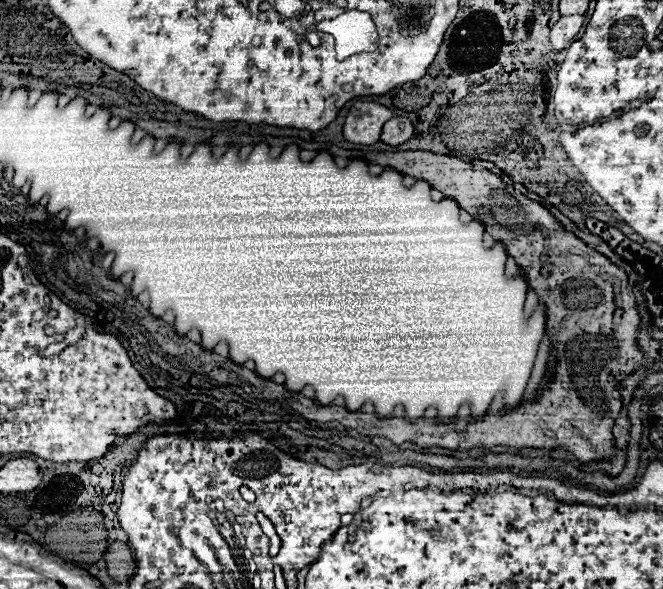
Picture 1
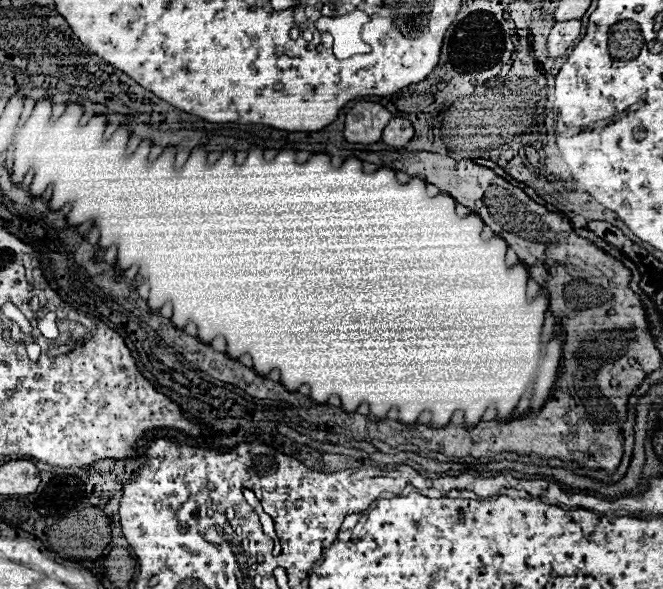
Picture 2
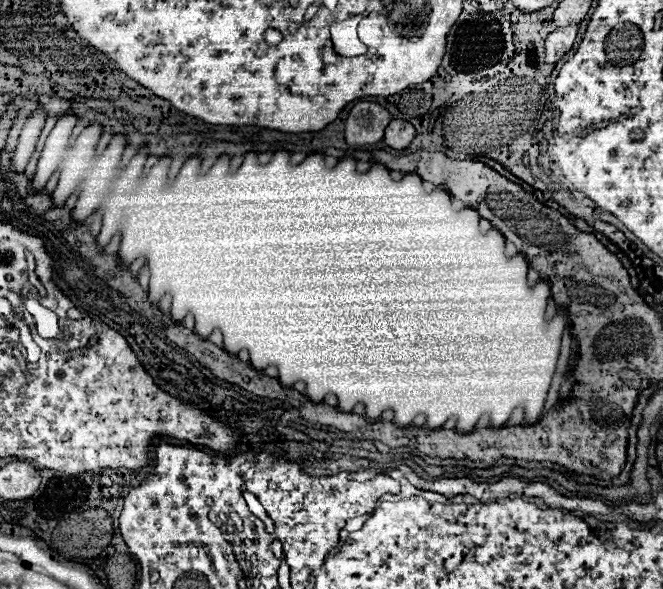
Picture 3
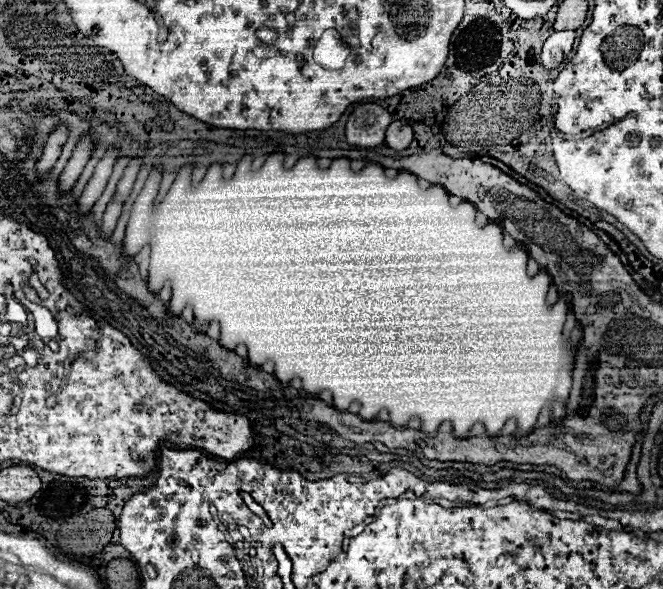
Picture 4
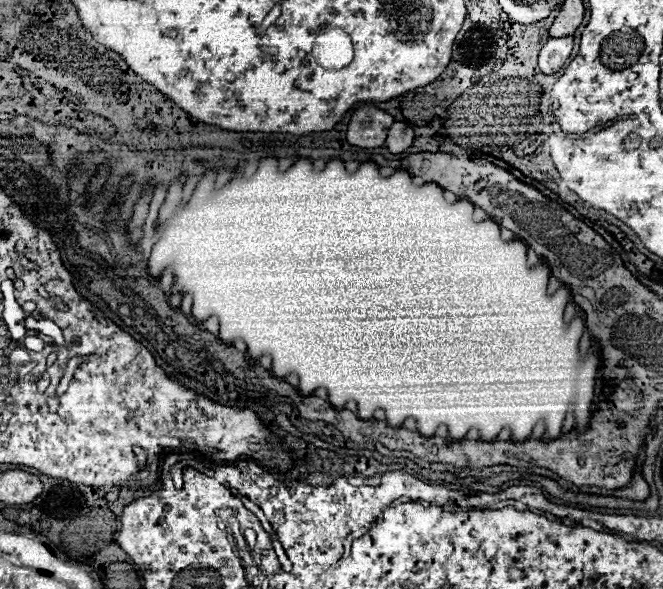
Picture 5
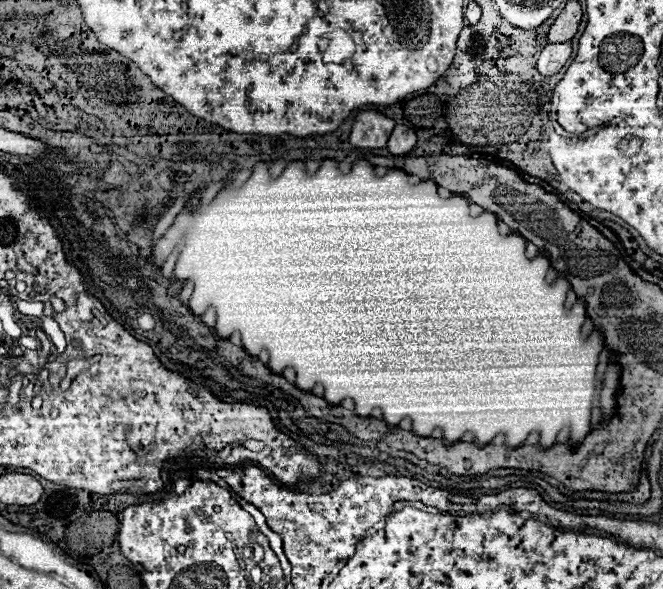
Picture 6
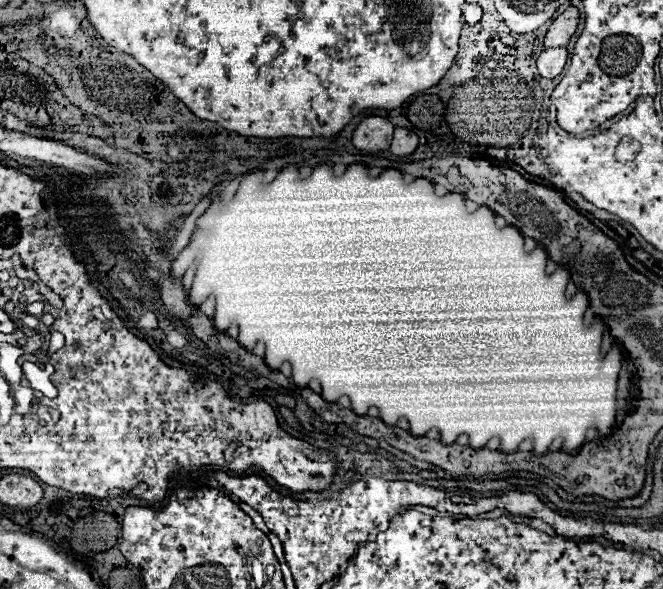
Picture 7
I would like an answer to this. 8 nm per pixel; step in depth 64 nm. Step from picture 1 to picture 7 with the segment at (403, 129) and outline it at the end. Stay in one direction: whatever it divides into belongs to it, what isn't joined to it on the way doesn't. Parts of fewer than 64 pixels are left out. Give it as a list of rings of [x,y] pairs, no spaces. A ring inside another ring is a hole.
[[[396,128],[390,152],[396,156],[408,156],[418,148],[418,136],[408,128]]]

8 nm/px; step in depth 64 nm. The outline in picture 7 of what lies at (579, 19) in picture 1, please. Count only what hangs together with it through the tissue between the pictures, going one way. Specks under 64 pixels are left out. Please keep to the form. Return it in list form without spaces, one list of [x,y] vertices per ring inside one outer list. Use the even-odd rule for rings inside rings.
[[[564,46],[564,48],[546,48],[546,50],[538,56],[540,76],[542,76],[542,78],[548,78],[548,80],[560,76],[562,70],[564,70],[566,58],[568,58],[566,46]]]

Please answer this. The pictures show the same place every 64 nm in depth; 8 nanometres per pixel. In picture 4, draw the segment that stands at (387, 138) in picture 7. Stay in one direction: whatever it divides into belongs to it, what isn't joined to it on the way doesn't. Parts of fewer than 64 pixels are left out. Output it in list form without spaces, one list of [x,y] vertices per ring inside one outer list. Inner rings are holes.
[[[358,104],[346,122],[346,142],[354,146],[374,148],[384,142],[384,132],[392,122],[392,114],[376,104]]]

